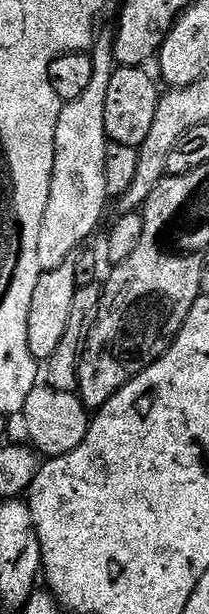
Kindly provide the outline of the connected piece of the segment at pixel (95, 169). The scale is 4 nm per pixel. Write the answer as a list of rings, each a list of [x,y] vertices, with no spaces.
[[[99,35],[94,41],[92,55],[92,83],[80,98],[63,103],[62,113],[56,122],[52,190],[48,194],[48,206],[44,210],[44,223],[40,225],[40,243],[36,245],[36,254],[40,257],[43,272],[51,272],[67,263],[85,245],[82,243],[97,230],[98,223],[106,212],[108,197],[104,182],[104,162],[108,141],[104,126],[104,102],[108,99],[108,82],[112,82],[116,67],[113,39],[109,35]]]

